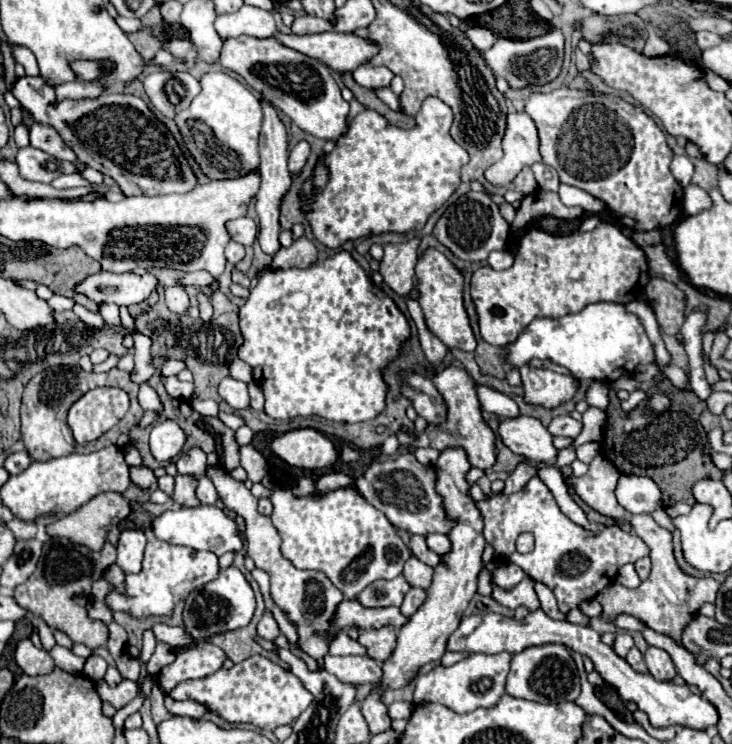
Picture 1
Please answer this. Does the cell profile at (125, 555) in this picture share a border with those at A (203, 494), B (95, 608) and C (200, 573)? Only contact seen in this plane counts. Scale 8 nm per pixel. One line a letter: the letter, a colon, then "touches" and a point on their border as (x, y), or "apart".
A: apart
B: apart
C: touches (140, 566)

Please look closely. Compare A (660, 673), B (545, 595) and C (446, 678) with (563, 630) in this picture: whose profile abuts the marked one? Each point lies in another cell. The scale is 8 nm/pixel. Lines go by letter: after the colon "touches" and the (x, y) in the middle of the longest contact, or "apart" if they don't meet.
A: touches (658, 679)
B: touches (549, 616)
C: touches (491, 653)

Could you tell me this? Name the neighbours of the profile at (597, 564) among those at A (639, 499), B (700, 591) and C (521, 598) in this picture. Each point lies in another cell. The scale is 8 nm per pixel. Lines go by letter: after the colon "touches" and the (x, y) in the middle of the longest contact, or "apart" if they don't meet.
A: apart
B: touches (643, 541)
C: touches (530, 578)

